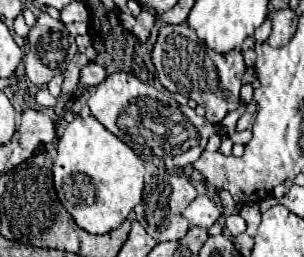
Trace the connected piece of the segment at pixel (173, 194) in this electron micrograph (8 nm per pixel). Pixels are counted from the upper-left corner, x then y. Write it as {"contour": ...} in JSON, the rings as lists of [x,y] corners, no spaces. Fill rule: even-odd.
{"contour":[[[154,175],[150,179],[146,179],[144,185],[144,193],[142,193],[142,201],[146,205],[146,231],[150,237],[154,237],[156,241],[180,241],[190,225],[184,219],[184,209],[196,199],[196,189],[192,187],[192,183],[186,177],[180,175]]]}

